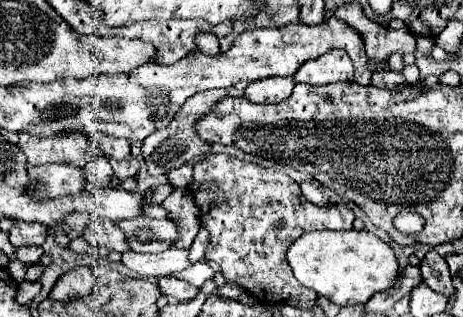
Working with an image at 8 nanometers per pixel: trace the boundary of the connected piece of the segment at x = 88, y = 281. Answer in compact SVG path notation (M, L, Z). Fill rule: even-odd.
M89 265L85 267L75 267L69 273L65 273L55 287L51 289L51 299L59 301L69 301L69 299L85 299L87 295L93 293L97 285L97 279L93 275L93 269Z

